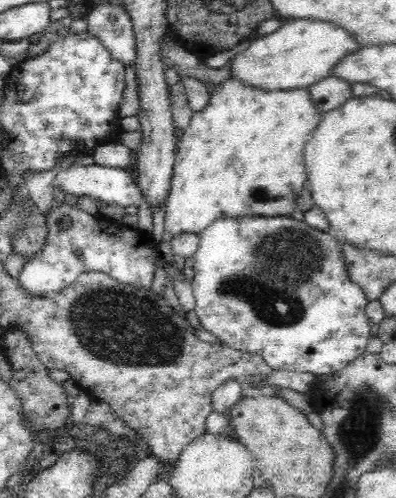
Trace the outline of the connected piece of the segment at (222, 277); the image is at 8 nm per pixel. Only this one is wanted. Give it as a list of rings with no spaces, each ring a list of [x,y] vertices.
[[[291,216],[281,217],[239,217],[239,218],[218,218],[210,223],[209,227],[198,235],[199,246],[194,254],[195,264],[193,265],[194,277],[192,281],[192,293],[195,299],[194,311],[197,315],[199,325],[205,331],[212,333],[217,343],[235,349],[243,353],[259,355],[263,362],[271,367],[272,371],[295,371],[299,373],[314,373],[316,376],[331,375],[345,369],[350,362],[366,353],[365,346],[369,343],[369,323],[365,314],[367,299],[365,293],[351,282],[348,276],[348,268],[344,263],[344,244],[341,240],[331,236],[329,231],[323,232],[307,225],[305,221],[297,221]]]

